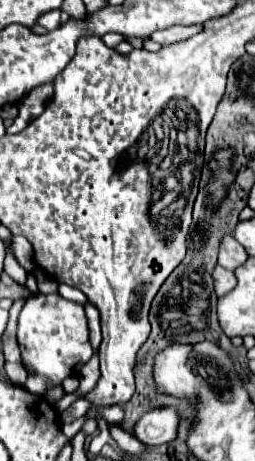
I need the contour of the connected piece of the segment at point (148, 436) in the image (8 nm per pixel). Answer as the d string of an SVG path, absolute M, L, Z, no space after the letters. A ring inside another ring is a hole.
M155 408L135 426L135 436L145 444L167 444L177 436L177 410Z

